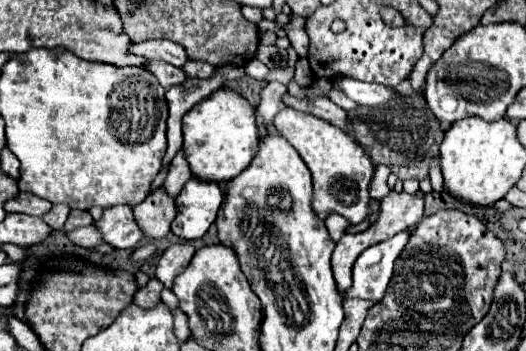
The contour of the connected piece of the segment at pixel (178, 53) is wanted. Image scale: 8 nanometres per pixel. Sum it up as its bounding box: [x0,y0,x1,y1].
[131,40,189,66]

